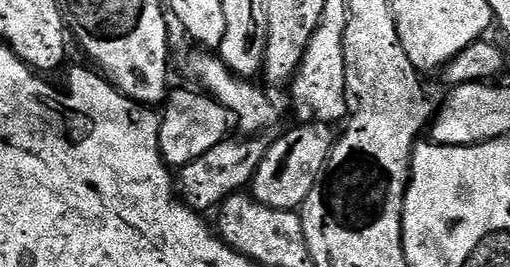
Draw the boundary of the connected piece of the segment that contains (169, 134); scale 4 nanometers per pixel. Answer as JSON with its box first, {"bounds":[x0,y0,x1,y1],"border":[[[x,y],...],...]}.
{"bounds":[159,90,233,169],"border":[[[172,90],[161,107],[159,147],[163,150],[164,161],[175,169],[182,169],[187,163],[201,157],[219,142],[226,140],[229,135],[227,126],[232,126],[233,123],[230,111],[227,111],[216,98],[212,98],[202,90],[196,90]]]}

